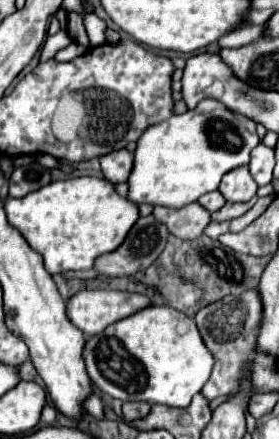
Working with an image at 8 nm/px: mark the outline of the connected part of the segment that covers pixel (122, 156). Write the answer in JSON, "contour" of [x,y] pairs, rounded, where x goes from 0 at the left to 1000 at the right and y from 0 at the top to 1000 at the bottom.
{"contour":[[[423,339],[358,358],[366,394],[394,417],[444,417],[473,385],[480,353],[459,339]]]}

